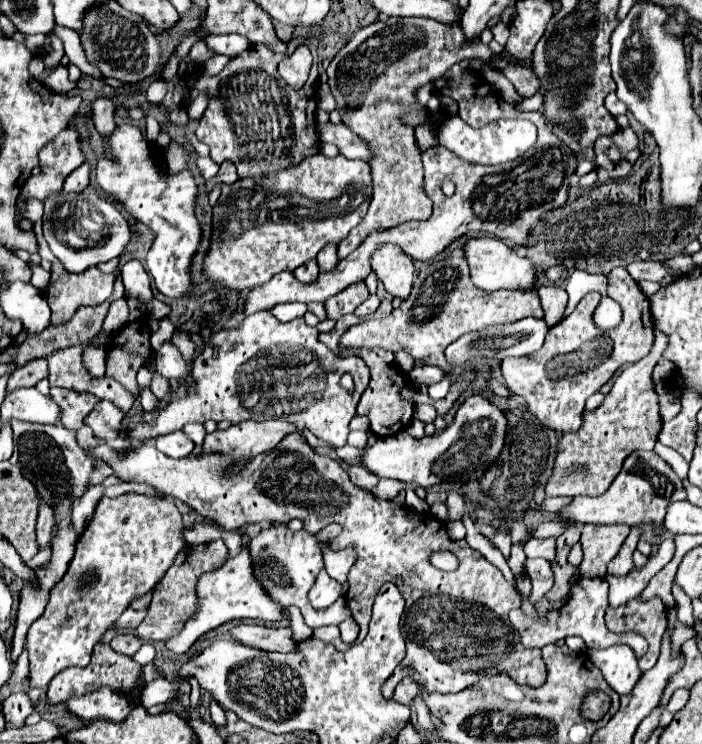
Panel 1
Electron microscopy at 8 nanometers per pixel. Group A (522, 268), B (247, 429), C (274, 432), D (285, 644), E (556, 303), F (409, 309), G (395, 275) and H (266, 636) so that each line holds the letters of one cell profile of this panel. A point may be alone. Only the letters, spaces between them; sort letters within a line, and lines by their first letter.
A
B C
D H
E
F
G

